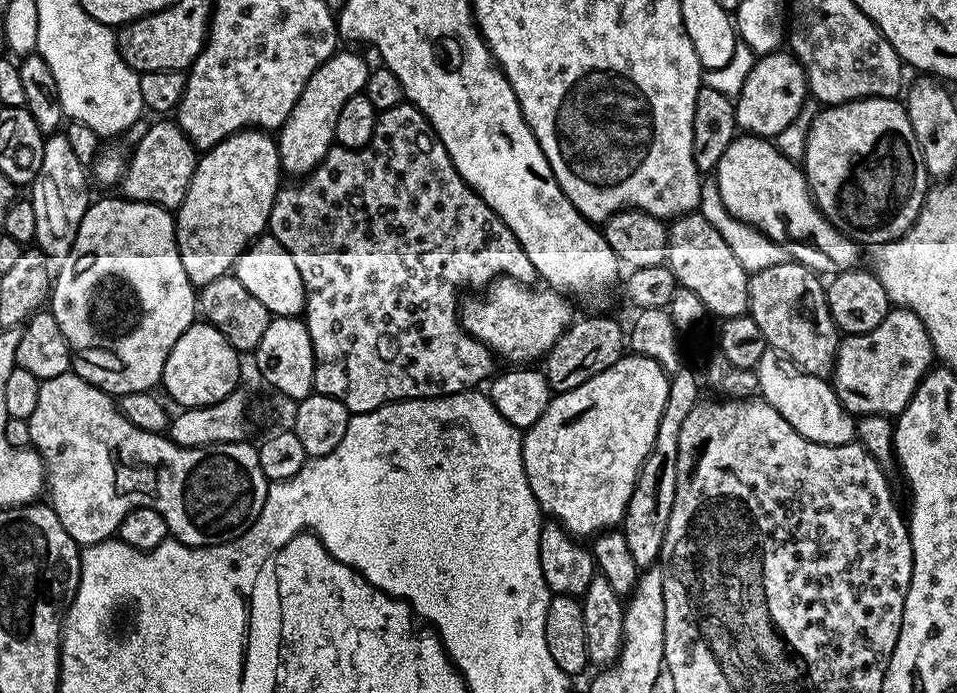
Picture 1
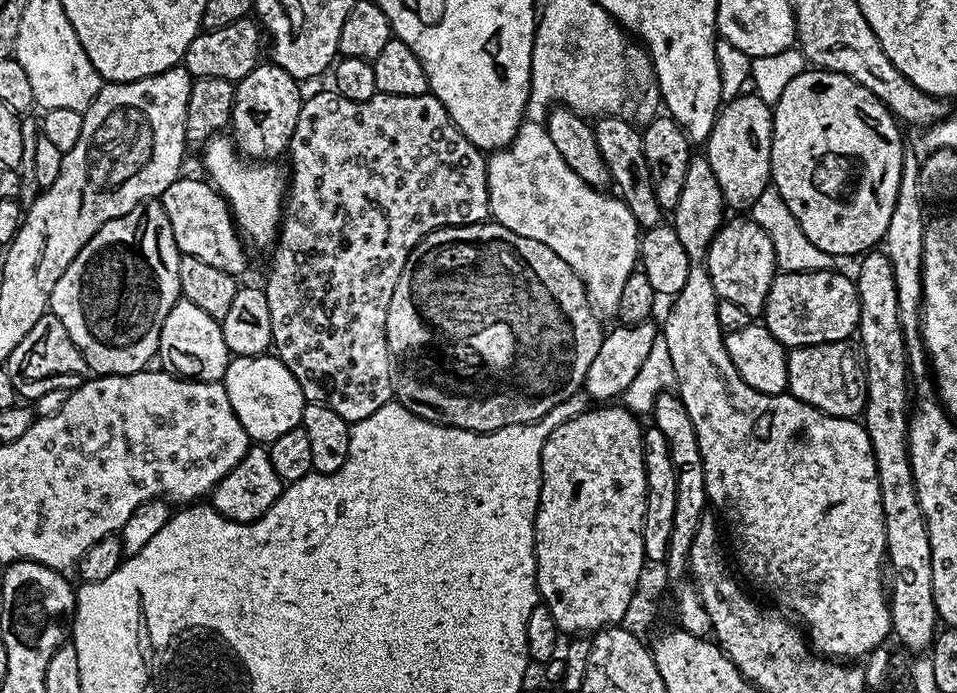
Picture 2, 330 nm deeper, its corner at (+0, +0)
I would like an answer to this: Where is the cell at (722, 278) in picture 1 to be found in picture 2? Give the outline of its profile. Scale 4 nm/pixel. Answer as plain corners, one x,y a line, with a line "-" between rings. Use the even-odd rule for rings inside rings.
620,114
601,116
595,121
592,133
598,142
598,150
602,153
602,160
610,170
611,187
618,193
619,199
624,201
630,214
634,214
636,225
647,230
658,226
665,219
665,209
661,208
658,198
654,198
650,170
646,166
644,157
644,137
641,129
631,119

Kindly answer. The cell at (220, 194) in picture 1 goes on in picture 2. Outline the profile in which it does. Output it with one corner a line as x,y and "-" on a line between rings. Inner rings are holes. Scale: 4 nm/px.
271,62
256,65
246,78
235,81
236,97
230,125
230,139
241,157
252,162
272,162
285,155
298,122
302,103
301,85
282,66

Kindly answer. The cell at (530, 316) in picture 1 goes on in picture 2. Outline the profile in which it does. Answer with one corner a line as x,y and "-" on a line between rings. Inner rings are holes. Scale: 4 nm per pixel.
495,222
460,224
457,228
439,228
437,232
423,236
418,242
418,246
414,246
414,250
408,255
406,266
398,278
398,286
394,286
394,295
390,297
390,310
386,310
386,338
392,351
392,359
398,365
398,375
394,380
395,399
416,416
433,420
436,424
448,424
452,428
465,428
471,432
493,432
515,424
534,424
538,418
542,418
547,412
554,410
554,406
566,402
583,389
586,370
590,370
590,362
594,362
594,357
598,354
598,346
602,346
606,335
605,329
600,329
600,323
602,323
601,317
588,302
588,291
584,289
584,283
580,281
578,274
574,274
574,270
570,266
566,266
566,262
562,262
562,258
558,258
558,254
554,254
554,250
550,250
550,246
546,246
542,242
534,242
534,238
522,238
518,234
514,234
514,230
506,230
506,226

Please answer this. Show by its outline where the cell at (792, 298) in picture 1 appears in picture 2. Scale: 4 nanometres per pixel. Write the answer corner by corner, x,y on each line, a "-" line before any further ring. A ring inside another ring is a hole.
752,219
731,220
721,227
708,247
708,273
719,299
735,302
737,306
742,306
742,310
746,310
746,314
760,318
764,315
772,280
778,274
774,246
766,230
762,230
762,226
758,226

